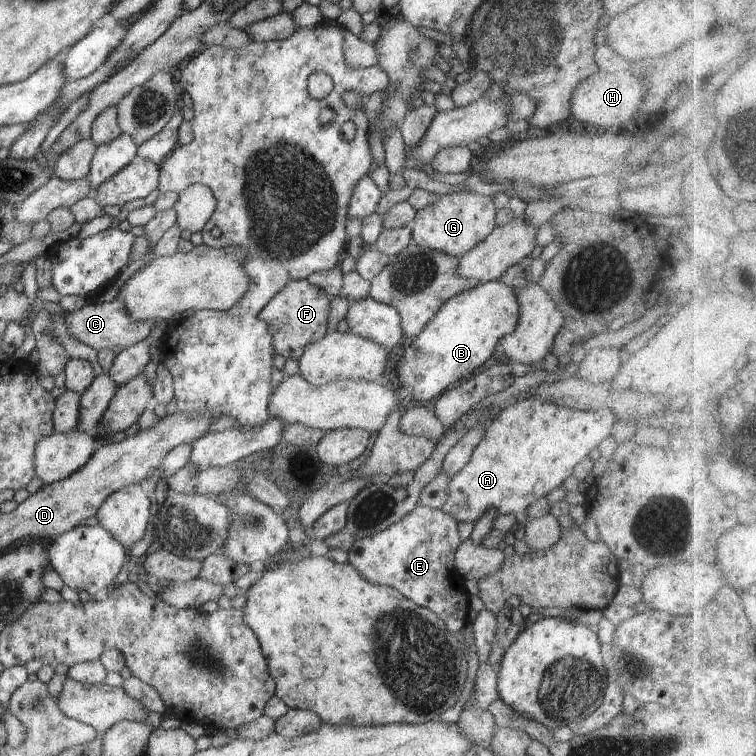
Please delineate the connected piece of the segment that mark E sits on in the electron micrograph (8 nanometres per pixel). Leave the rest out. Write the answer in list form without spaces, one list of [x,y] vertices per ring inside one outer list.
[[[422,504],[406,517],[371,537],[356,539],[347,550],[348,563],[373,585],[396,589],[405,599],[435,612],[451,633],[458,634],[469,620],[465,578],[457,574],[455,552],[461,543],[458,521],[440,509]]]

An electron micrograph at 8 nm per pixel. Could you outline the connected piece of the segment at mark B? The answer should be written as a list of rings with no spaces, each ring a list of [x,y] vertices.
[[[498,279],[480,282],[478,286],[465,290],[446,301],[440,310],[423,326],[416,338],[406,340],[404,354],[396,364],[396,374],[400,382],[400,390],[408,400],[408,404],[426,402],[438,398],[462,378],[469,378],[478,368],[488,362],[499,340],[510,334],[517,325],[519,304],[513,288],[503,285]]]

